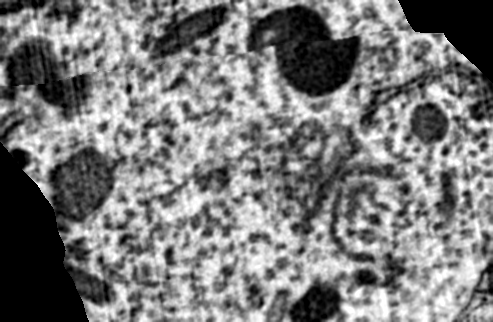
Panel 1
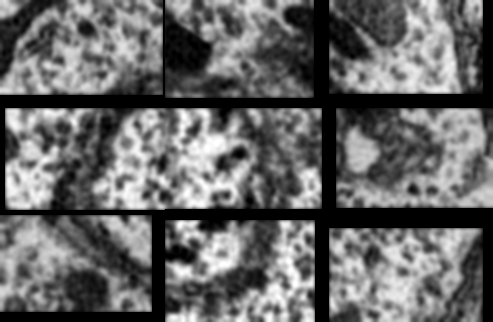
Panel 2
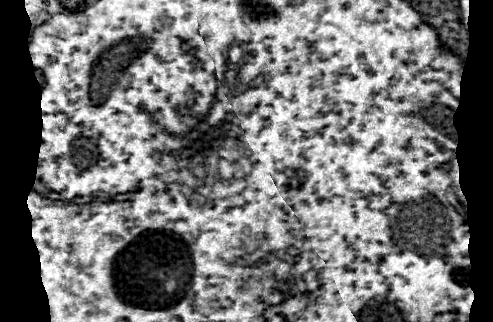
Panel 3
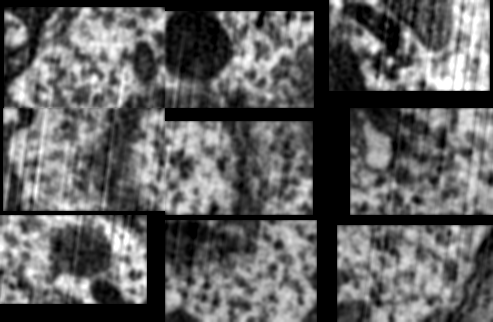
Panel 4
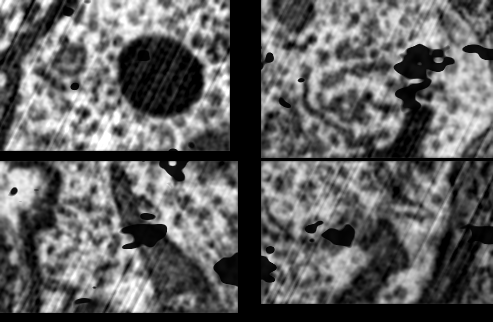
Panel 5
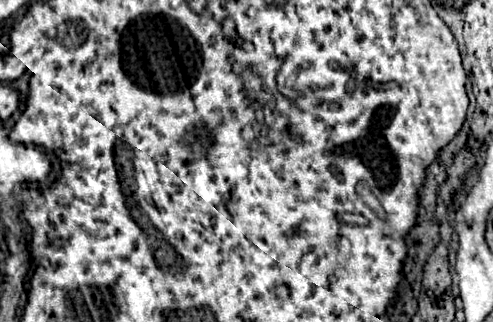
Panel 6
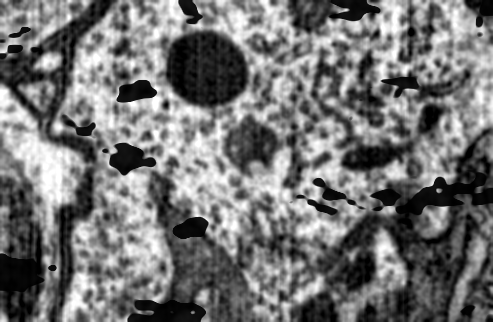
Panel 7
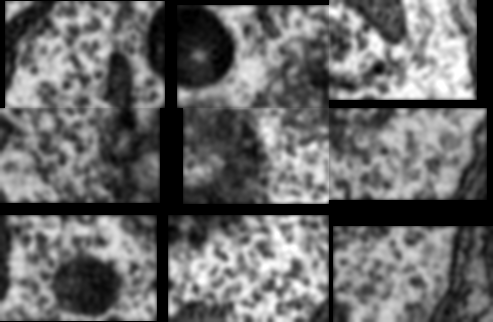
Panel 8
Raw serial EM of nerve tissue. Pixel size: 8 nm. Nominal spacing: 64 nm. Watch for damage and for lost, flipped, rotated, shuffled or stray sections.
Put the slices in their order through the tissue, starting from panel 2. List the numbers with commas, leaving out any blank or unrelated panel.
2, 4, 8, 3, 1, 6, 5, 7

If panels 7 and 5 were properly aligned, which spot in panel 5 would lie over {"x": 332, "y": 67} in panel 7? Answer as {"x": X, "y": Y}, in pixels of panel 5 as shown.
{"x": 316, "y": 77}

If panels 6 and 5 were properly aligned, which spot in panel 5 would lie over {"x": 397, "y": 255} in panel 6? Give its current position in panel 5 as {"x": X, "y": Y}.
{"x": 446, "y": 242}

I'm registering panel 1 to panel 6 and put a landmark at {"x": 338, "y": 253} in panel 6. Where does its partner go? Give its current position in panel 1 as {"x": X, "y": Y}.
{"x": 220, "y": 299}

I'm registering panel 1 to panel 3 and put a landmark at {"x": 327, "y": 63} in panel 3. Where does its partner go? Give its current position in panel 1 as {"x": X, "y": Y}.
{"x": 232, "y": 292}

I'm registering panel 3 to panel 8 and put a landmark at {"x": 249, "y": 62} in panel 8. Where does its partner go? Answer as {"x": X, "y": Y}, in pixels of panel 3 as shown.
{"x": 167, "y": 212}

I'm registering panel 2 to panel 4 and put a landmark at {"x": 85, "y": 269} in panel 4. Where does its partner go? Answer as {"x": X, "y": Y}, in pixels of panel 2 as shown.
{"x": 90, "y": 307}

